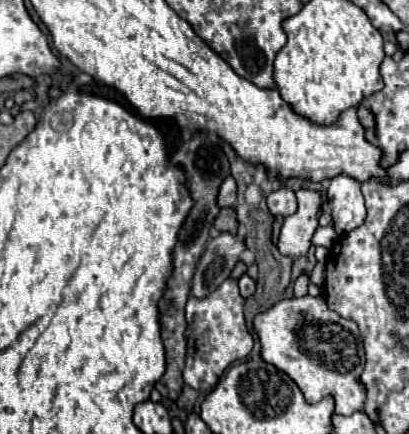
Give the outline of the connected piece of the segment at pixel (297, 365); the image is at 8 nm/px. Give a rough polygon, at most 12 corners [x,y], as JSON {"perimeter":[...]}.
{"perimeter":[[321,296],[255,316],[265,362],[307,402],[363,410],[363,340]]}

